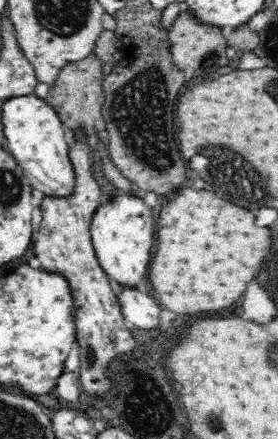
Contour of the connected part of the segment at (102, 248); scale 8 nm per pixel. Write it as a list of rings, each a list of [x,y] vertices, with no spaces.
[[[137,190],[131,193],[120,191],[109,200],[102,199],[92,219],[89,228],[98,263],[117,287],[136,288],[148,273],[148,265],[152,257],[150,251],[154,245],[154,219],[152,219],[152,210],[143,202],[143,193]]]

